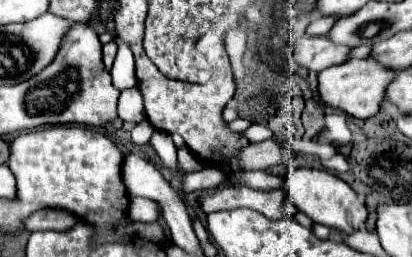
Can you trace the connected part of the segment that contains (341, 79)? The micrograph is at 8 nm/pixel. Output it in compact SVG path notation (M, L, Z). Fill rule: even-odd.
M356 58L350 62L338 64L338 66L330 66L328 70L322 70L318 74L320 96L326 104L330 104L350 116L370 118L380 110L380 106L384 102L384 90L388 88L388 82L392 80L392 76L396 76L396 72L388 70L374 58L360 58L360 60Z

